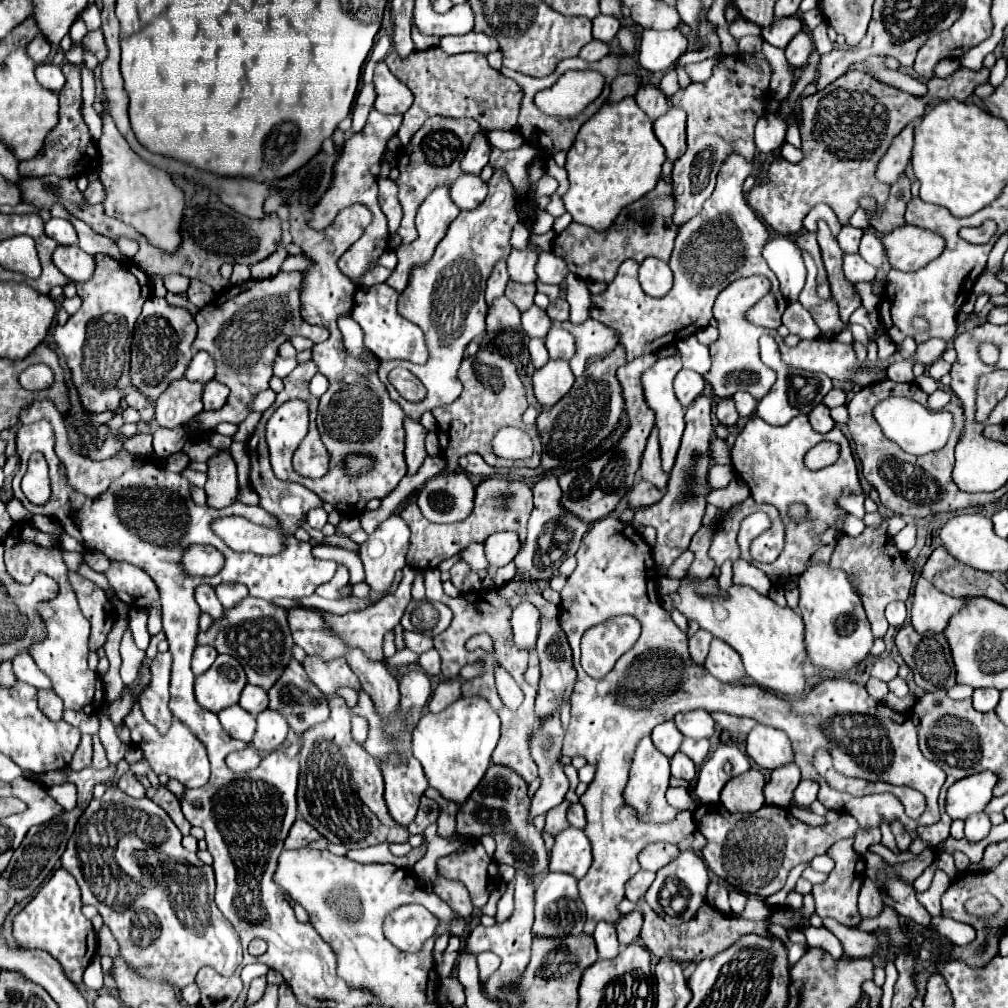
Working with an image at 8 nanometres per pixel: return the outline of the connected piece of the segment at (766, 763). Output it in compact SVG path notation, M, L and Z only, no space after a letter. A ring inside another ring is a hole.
M755 725L747 737L747 753L761 769L777 769L793 761L791 741L783 731Z

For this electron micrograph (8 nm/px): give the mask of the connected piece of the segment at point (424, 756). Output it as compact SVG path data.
M461 697L441 713L423 713L413 731L413 757L421 761L429 785L435 787L445 799L461 805L483 779L491 763L493 749L499 741L499 729L499 715L491 709L485 697Z

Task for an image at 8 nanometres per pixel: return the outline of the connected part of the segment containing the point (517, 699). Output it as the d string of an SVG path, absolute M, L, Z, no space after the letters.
M497 665L497 669L495 669L495 677L497 677L499 697L503 699L505 707L515 711L523 703L523 691L519 689L519 685L513 681L513 677L501 665Z

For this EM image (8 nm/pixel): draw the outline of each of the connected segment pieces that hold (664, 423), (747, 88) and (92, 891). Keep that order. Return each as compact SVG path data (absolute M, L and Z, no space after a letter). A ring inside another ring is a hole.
M677 351L671 357L659 359L651 369L647 369L641 375L641 385L645 389L645 397L647 397L647 405L655 411L657 415L657 427L659 427L659 443L661 443L661 465L665 473L671 473L673 465L675 465L675 457L681 445L681 435L685 429L685 409L679 405L675 391L673 391L673 379L675 375L681 371L681 353Z
M723 55L713 69L711 79L691 83L687 89L681 89L671 97L673 105L687 111L687 151L675 161L671 173L677 207L673 221L677 225L693 219L701 211L703 203L711 197L717 171L725 161L727 145L731 145L731 131L739 127L735 123L757 123L757 119L765 113L772 69L765 59L757 61L761 65L761 73L747 67L741 55Z
M111 785L101 799L93 797L77 821L61 857L61 867L77 879L83 905L99 909L103 923L119 941L123 959L139 973L151 979L165 979L173 987L185 989L195 981L195 975L203 965L213 965L223 975L233 975L239 967L243 959L241 941L233 925L219 913L213 901L213 869L201 863L195 853L183 849L179 829L151 799L133 799L115 785ZM107 839L117 839L117 845L109 847Z

